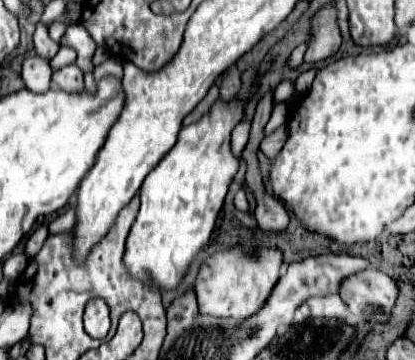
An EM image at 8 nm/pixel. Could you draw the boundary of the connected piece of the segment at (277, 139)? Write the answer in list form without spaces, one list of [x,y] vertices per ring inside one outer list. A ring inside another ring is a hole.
[[[285,127],[277,129],[277,131],[275,131],[273,135],[269,135],[265,141],[261,141],[261,151],[263,151],[269,159],[273,159],[273,157],[275,157],[275,153],[279,153],[279,149],[283,147],[285,137],[287,137]]]

